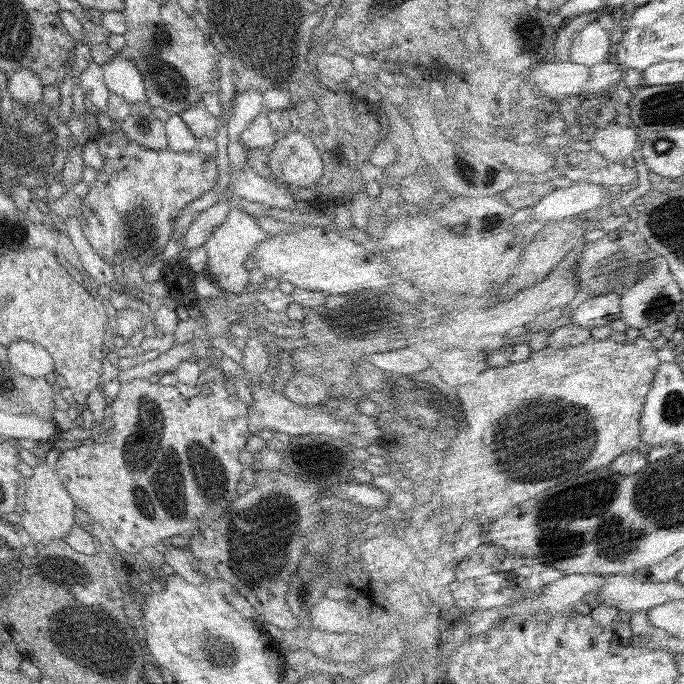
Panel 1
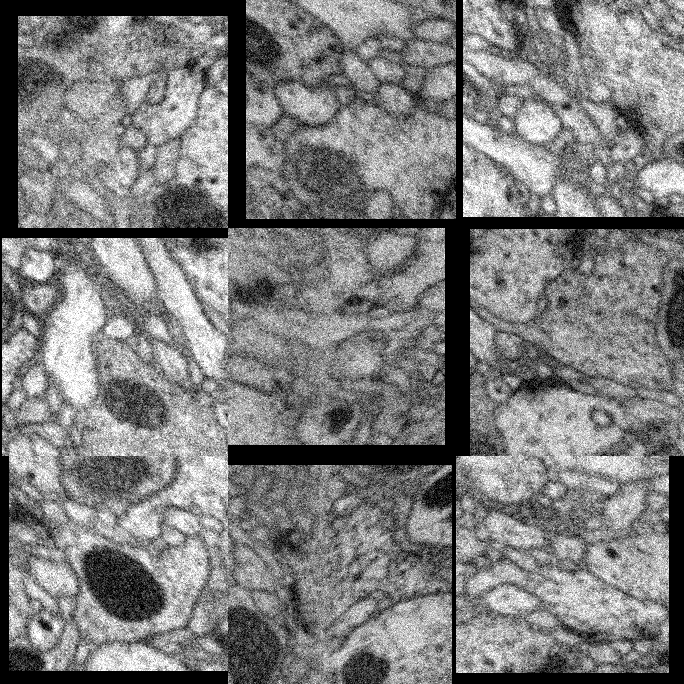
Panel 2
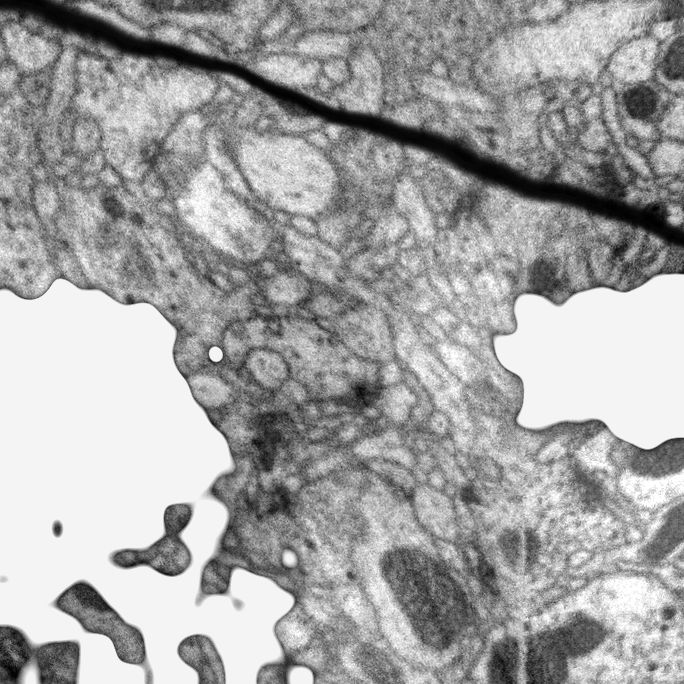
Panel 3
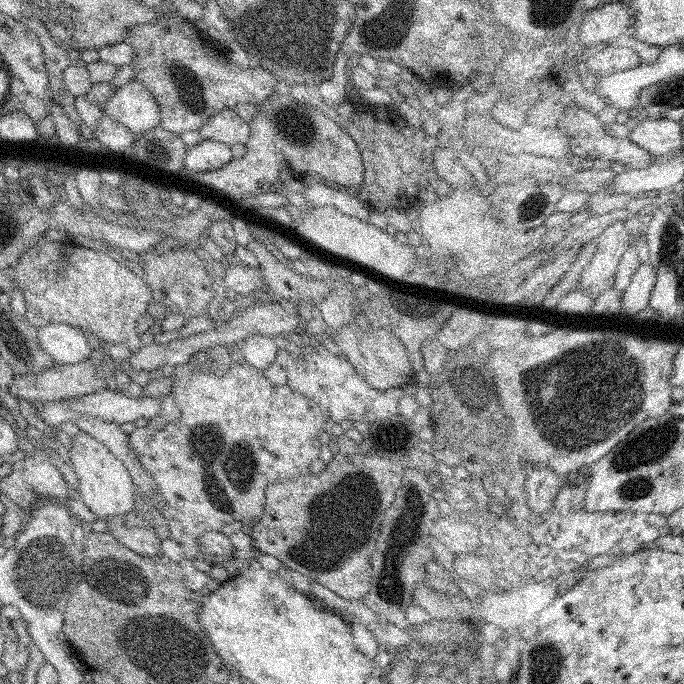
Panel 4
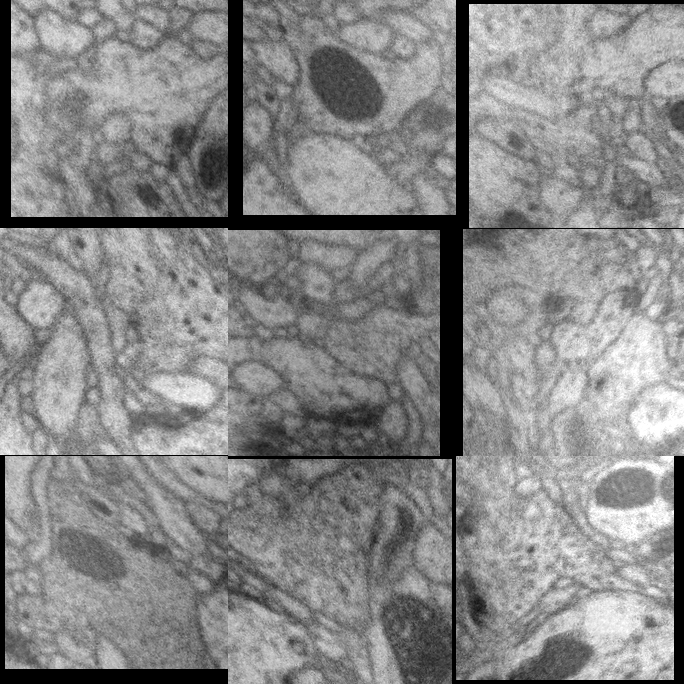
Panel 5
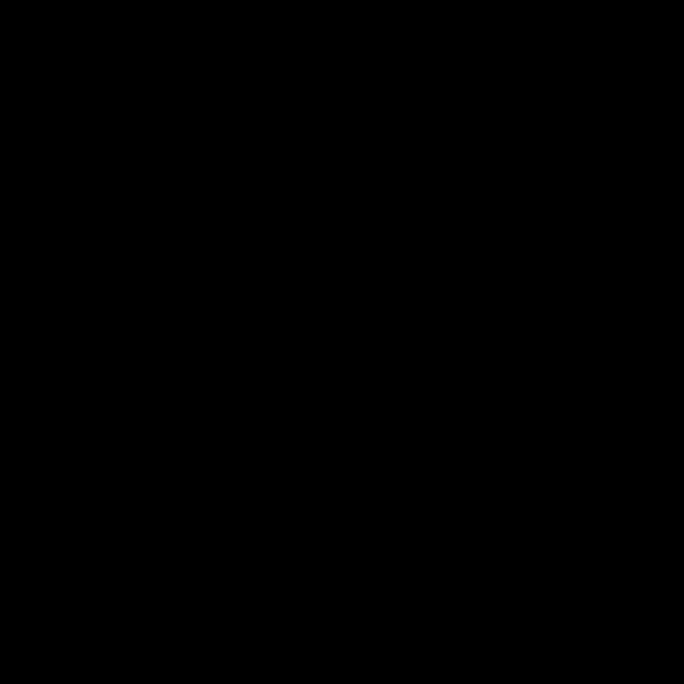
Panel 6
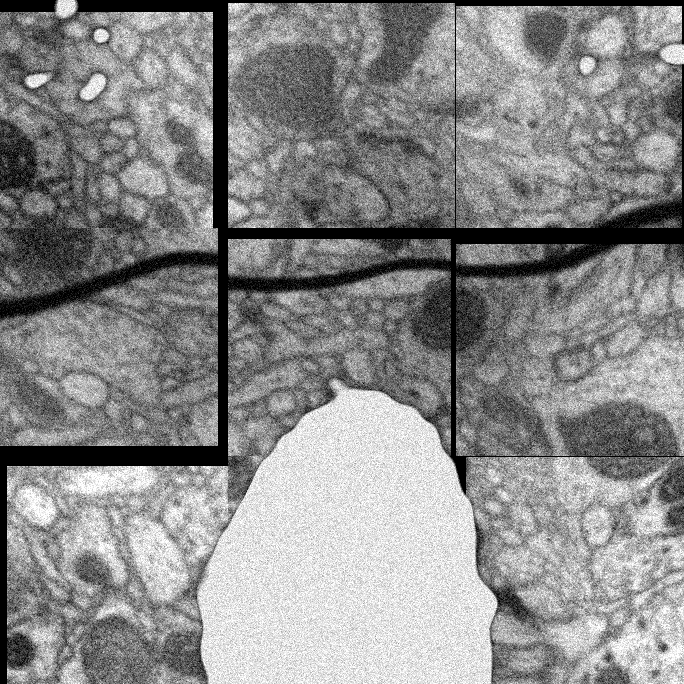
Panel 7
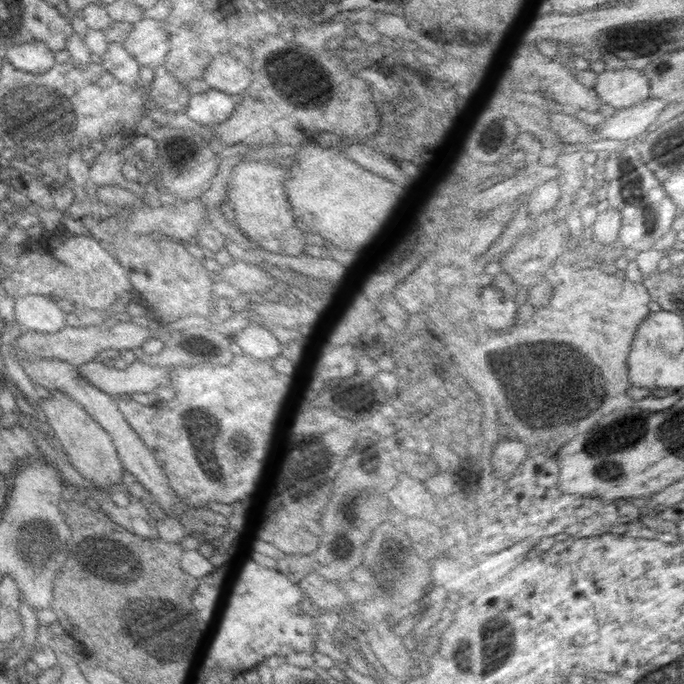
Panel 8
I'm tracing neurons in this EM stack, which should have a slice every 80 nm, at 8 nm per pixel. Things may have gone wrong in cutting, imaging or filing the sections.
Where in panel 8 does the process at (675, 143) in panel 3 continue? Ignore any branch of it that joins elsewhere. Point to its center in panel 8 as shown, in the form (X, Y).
(621, 89)

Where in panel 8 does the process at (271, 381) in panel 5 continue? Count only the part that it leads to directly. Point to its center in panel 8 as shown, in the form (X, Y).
(255, 342)

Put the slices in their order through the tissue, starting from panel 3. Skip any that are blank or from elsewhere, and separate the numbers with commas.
3, 5, 2, 8, 4, 7, 1

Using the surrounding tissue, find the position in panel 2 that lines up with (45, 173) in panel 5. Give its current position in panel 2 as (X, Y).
(505, 0)

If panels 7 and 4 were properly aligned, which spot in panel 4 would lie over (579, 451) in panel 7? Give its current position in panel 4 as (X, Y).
(541, 406)

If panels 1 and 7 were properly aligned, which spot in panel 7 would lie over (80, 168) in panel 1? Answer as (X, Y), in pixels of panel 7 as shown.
(114, 252)

